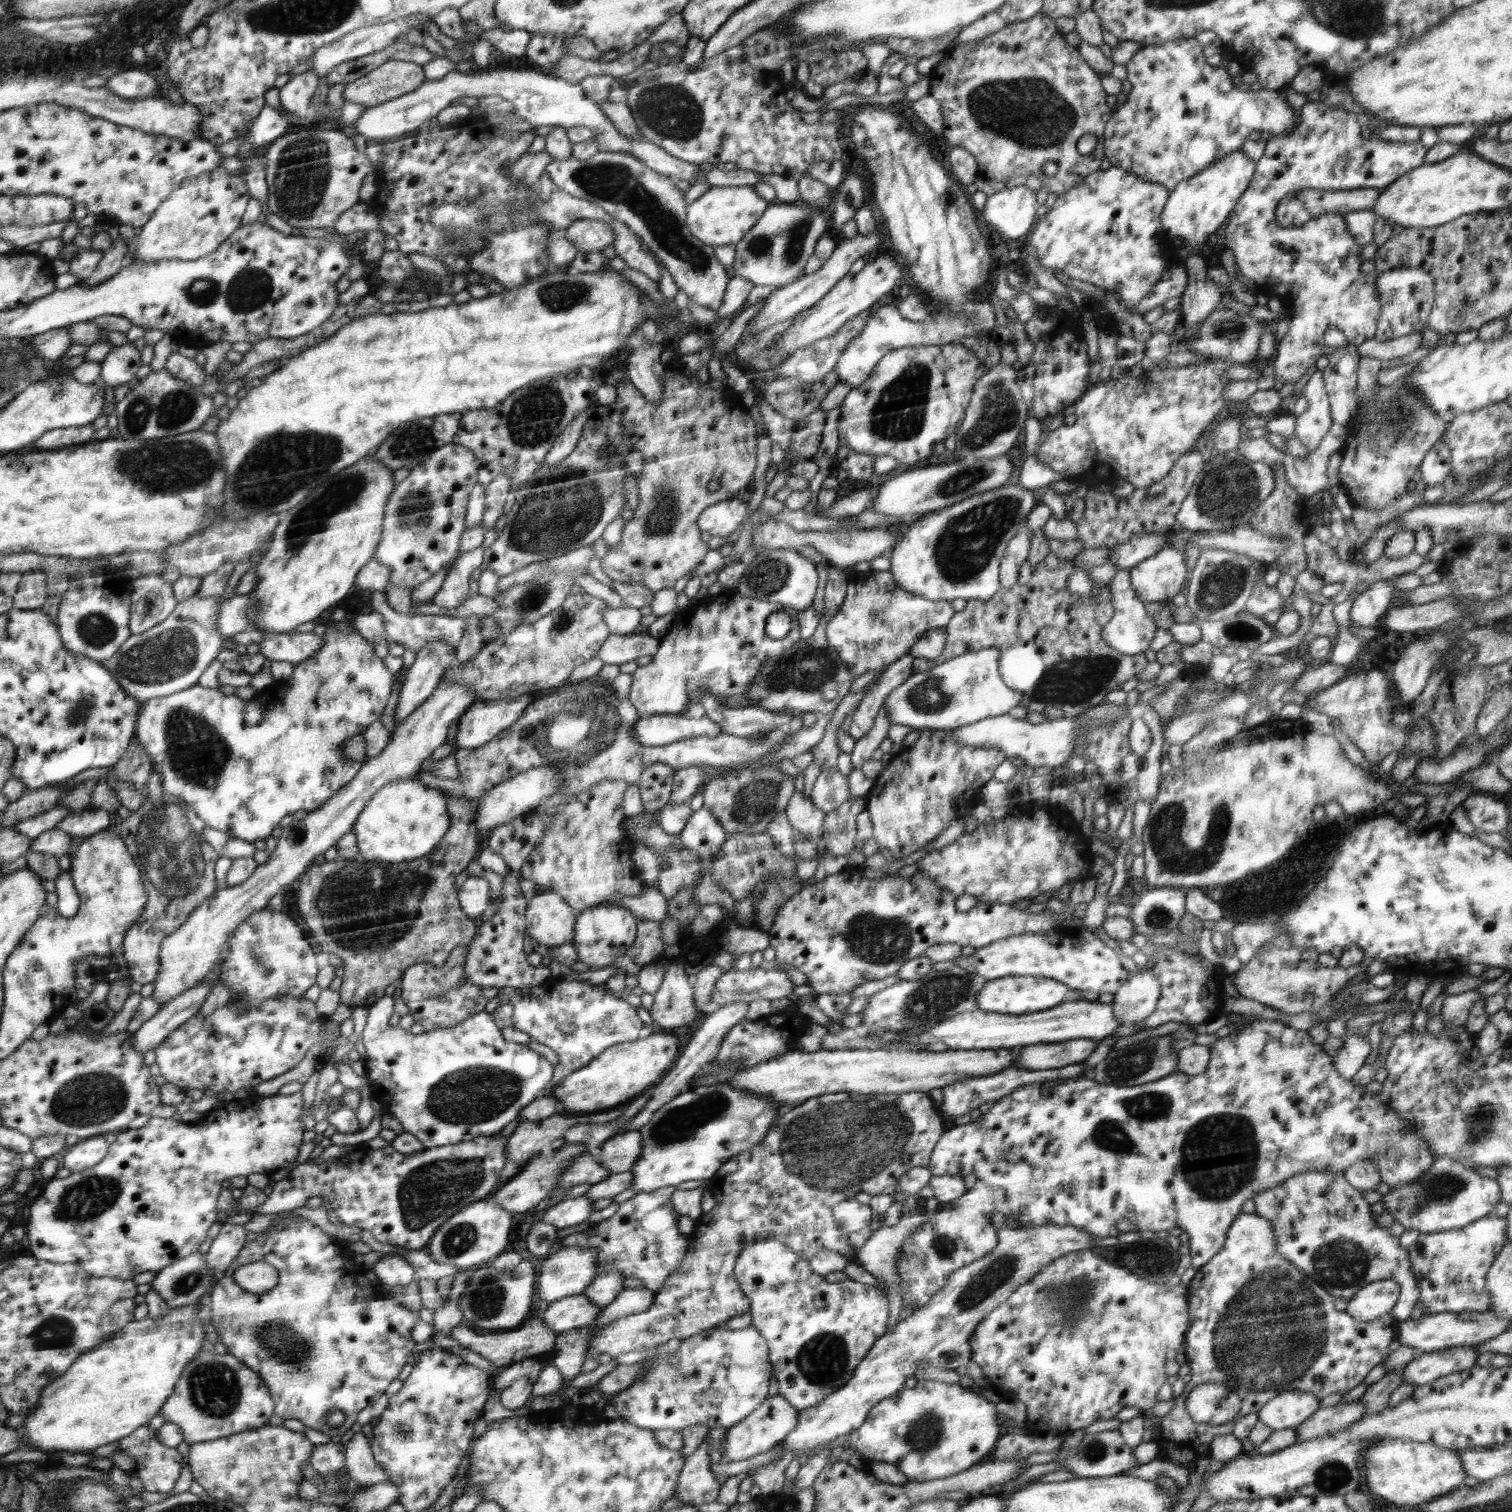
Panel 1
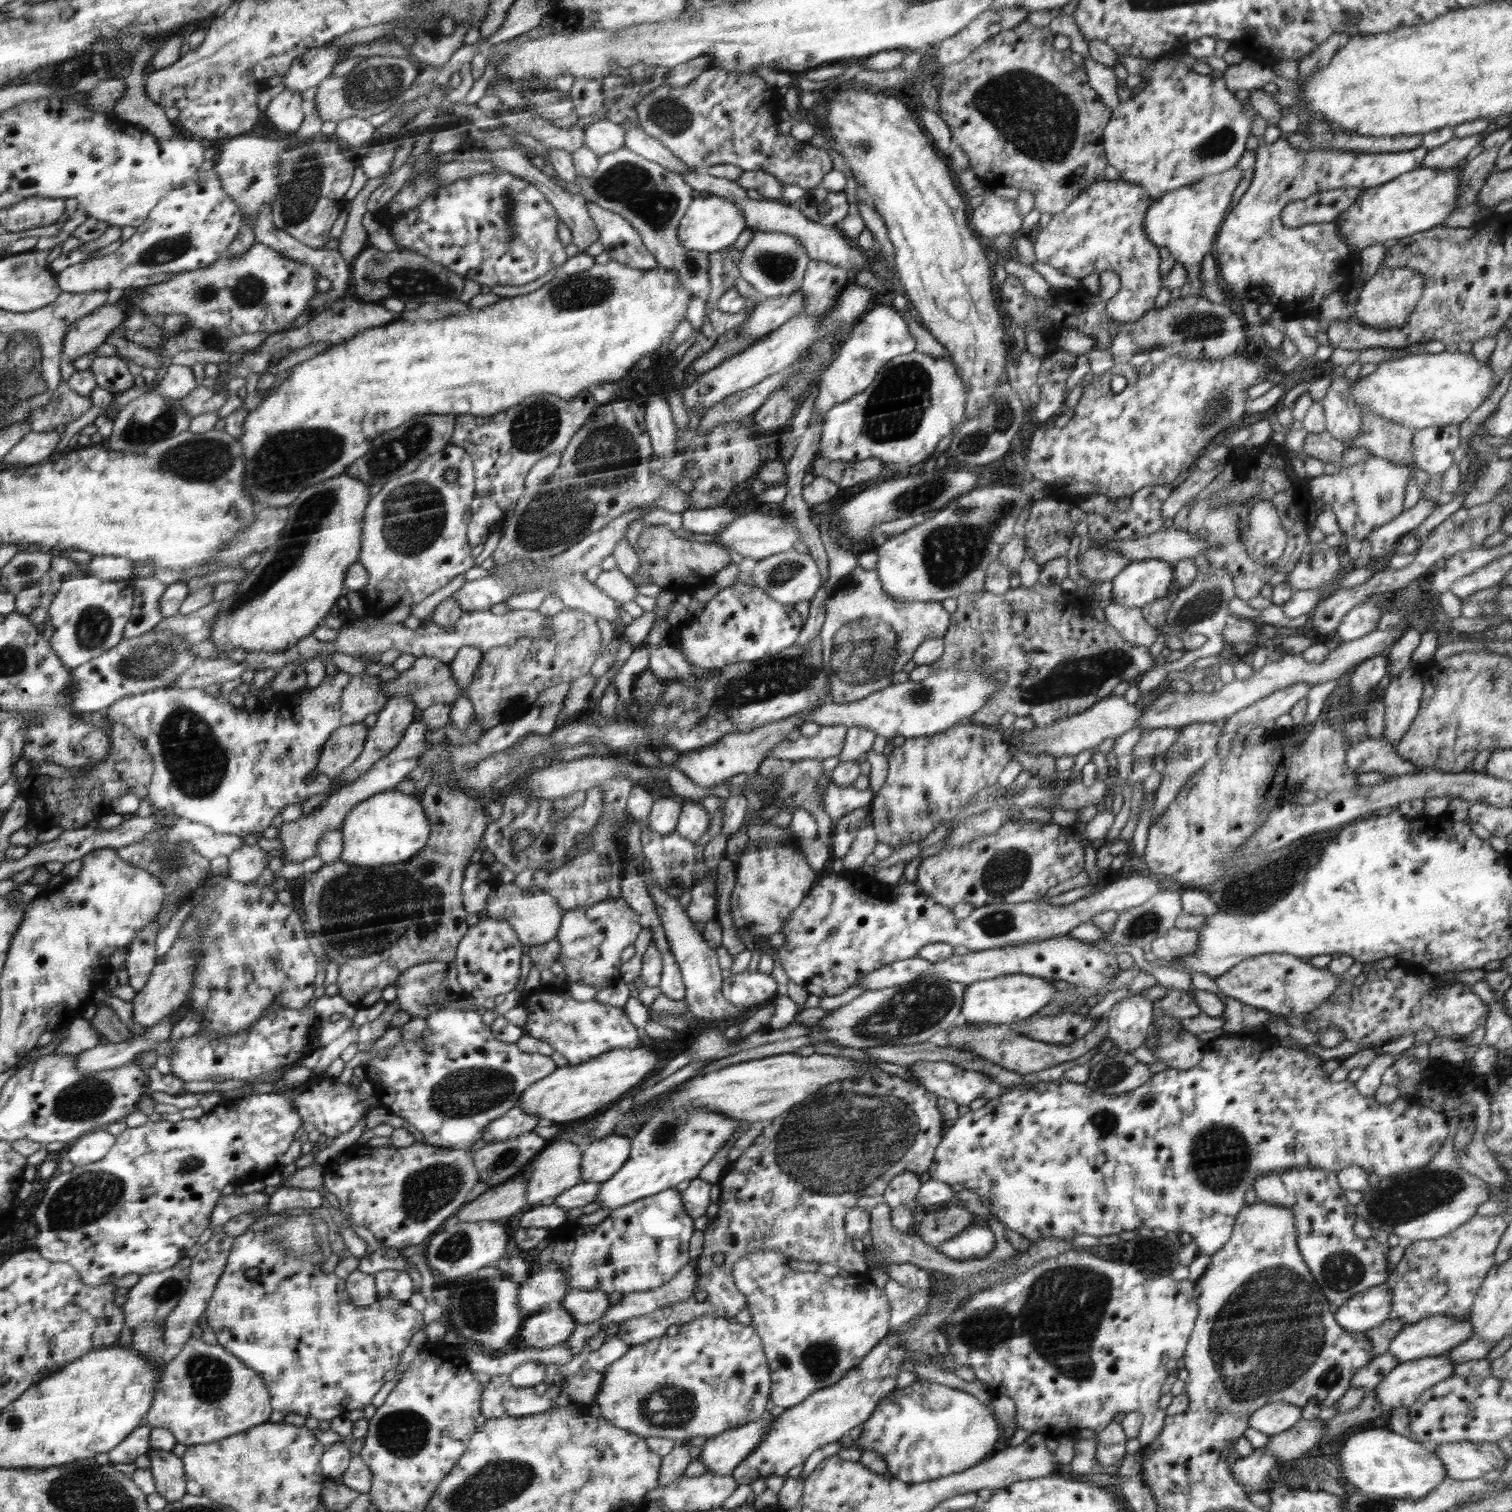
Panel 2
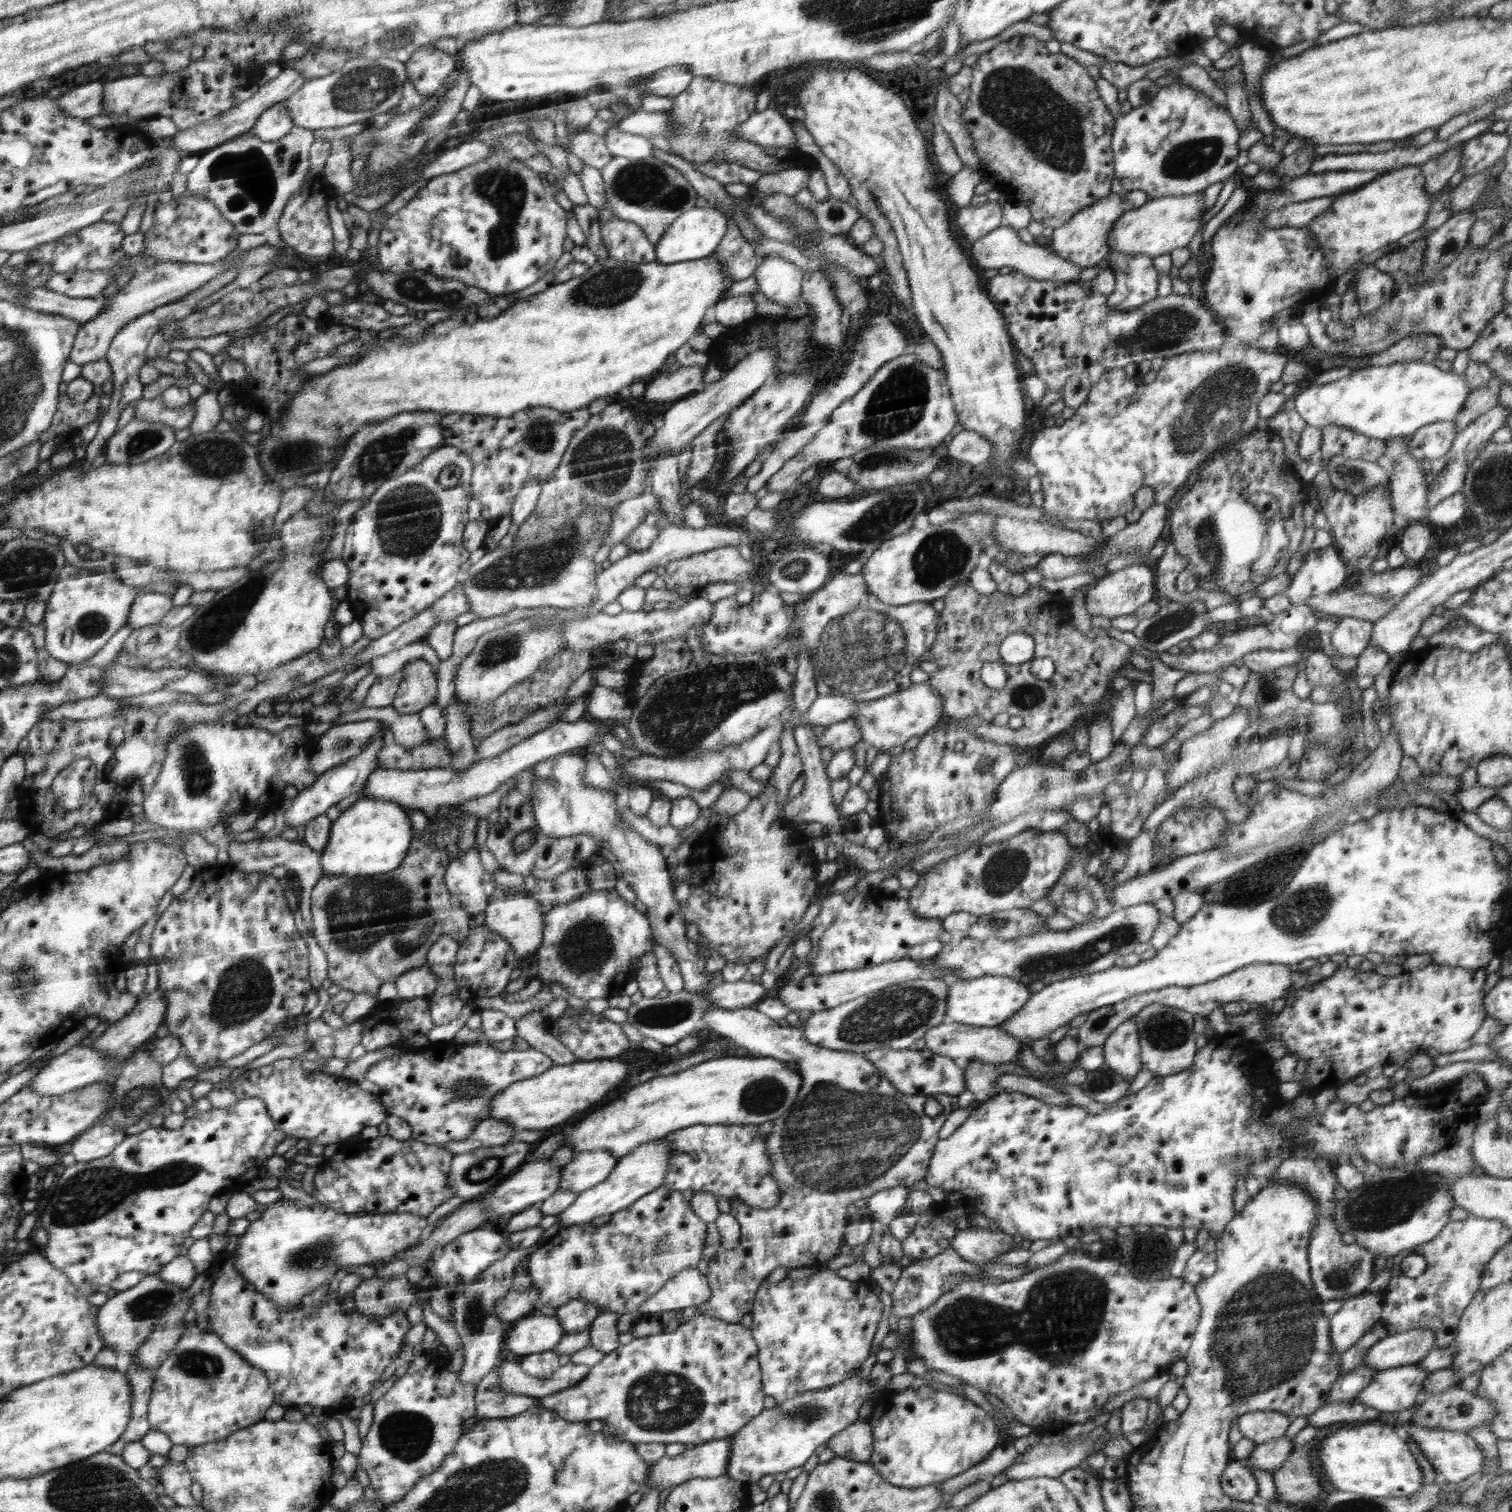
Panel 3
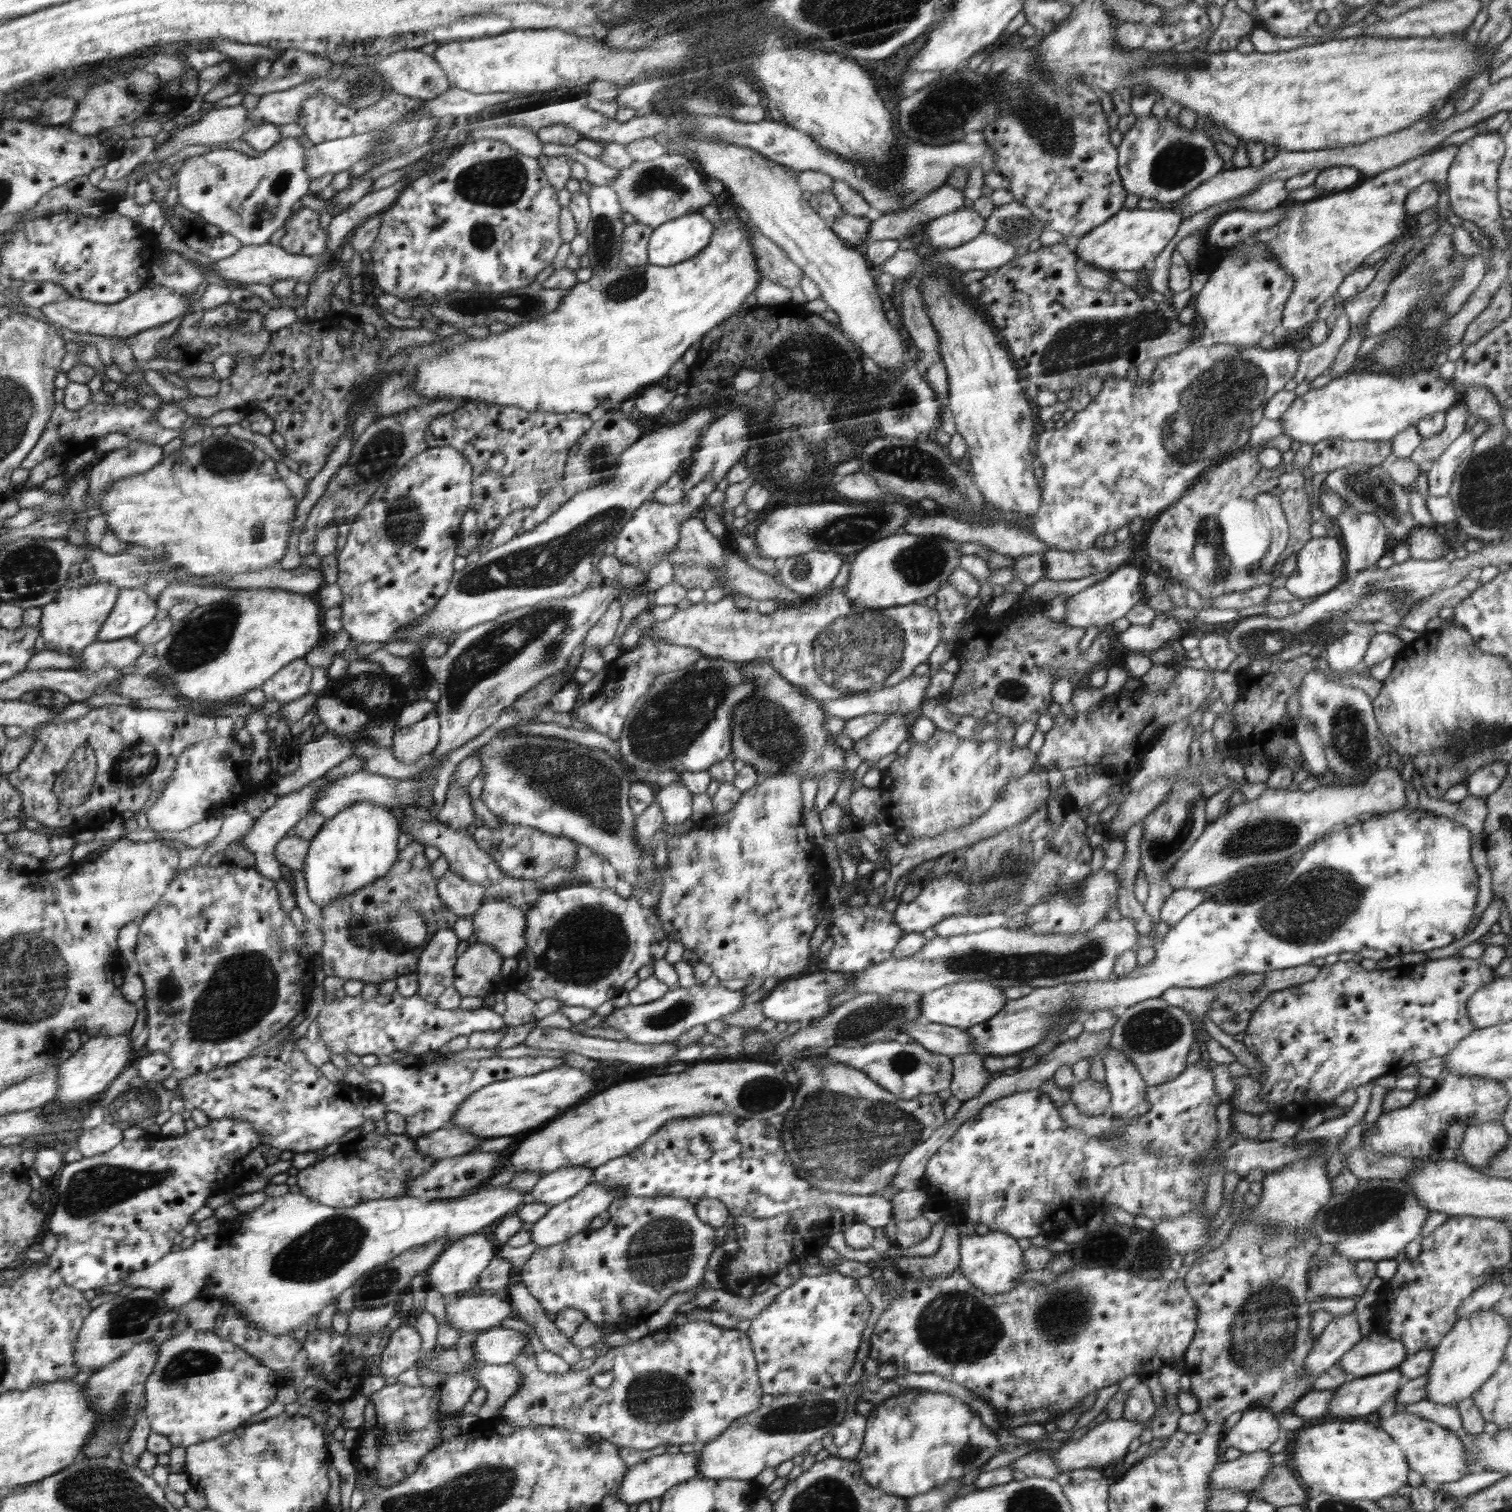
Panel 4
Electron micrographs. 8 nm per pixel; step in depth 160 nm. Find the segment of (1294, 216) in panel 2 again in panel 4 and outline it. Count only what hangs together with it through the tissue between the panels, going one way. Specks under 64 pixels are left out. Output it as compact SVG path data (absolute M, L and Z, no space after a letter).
M1283 204L1268 212L1234 209L1218 216L1211 224L1207 242L1212 248L1226 248L1256 231L1271 227L1286 218Z

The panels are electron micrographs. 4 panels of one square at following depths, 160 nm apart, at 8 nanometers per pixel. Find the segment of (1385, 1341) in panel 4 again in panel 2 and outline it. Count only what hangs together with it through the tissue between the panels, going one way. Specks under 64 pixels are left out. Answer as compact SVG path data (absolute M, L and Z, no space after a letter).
M1434 1315L1405 1326L1388 1345L1388 1352L1398 1362L1410 1362L1426 1356L1442 1355L1451 1348L1473 1336L1473 1328L1469 1321L1454 1320L1451 1316Z

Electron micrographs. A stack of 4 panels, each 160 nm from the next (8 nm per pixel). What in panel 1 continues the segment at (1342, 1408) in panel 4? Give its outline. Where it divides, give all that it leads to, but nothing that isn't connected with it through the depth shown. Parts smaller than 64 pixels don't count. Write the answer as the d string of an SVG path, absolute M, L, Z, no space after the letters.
M1450 1347L1428 1352L1405 1364L1403 1384L1426 1385L1442 1376L1474 1367L1479 1353L1474 1347Z

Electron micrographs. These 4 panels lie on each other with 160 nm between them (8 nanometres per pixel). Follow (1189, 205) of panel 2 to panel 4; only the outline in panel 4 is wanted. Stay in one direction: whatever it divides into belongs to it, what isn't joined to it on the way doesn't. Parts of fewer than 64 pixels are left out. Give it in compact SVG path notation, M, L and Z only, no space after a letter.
M1138 207L1134 210L1129 210L1122 208L1116 215L1106 220L1105 223L1099 224L1090 232L1087 232L1081 239L1077 239L1073 249L1078 257L1078 263L1083 260L1086 265L1105 271L1136 271L1142 269L1146 264L1150 264L1162 252L1162 249L1174 238L1178 226L1180 226L1183 220L1184 217L1174 210L1141 210Z

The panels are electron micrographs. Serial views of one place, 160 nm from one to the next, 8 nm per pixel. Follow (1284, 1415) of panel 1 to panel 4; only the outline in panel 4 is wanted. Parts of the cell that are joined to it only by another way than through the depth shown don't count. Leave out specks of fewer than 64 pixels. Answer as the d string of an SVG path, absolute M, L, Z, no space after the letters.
M1250 1409L1218 1442L1220 1454L1230 1448L1236 1448L1243 1454L1266 1451L1282 1434L1278 1419L1272 1412L1266 1409Z

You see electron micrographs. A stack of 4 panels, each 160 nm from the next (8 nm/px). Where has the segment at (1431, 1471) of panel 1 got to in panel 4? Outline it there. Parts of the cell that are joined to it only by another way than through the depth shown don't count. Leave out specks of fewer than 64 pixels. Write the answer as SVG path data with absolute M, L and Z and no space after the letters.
M1322 1419L1299 1429L1296 1432L1296 1442L1294 1442L1294 1448L1287 1462L1293 1470L1298 1472L1298 1478L1308 1488L1311 1488L1310 1496L1327 1492L1346 1500L1376 1500L1389 1496L1391 1492L1408 1483L1408 1470L1410 1469L1402 1455L1402 1449L1390 1435L1386 1435L1386 1432L1373 1423L1360 1420L1345 1422L1341 1419Z

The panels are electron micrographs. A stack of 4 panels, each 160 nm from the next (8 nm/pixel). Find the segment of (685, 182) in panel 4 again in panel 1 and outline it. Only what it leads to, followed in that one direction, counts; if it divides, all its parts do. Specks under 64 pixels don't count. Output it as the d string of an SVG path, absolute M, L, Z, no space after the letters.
M599 150L590 160L578 160L572 154L566 160L553 160L545 170L556 188L565 189L566 192L581 197L582 200L593 201L614 219L628 225L630 230L639 236L647 250L650 250L651 254L657 256L657 260L666 266L676 286L682 288L690 300L712 310L720 308L730 280L726 273L727 268L716 259L713 246L698 240L698 237L695 237L684 224L687 216L686 202L682 192L676 188L675 178L656 172L649 165L642 163L638 157L626 151Z

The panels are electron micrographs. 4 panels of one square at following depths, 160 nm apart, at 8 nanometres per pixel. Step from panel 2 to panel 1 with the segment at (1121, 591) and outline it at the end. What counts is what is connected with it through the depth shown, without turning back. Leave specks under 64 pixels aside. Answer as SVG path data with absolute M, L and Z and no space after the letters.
M1165 547L1129 570L1131 589L1144 603L1171 600L1184 591L1190 575L1185 559L1184 552Z

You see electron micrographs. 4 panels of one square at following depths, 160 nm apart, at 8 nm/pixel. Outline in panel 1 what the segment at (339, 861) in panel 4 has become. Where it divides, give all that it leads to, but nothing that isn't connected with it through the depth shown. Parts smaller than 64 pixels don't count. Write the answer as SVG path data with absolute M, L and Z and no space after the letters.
M415 776L382 787L366 803L353 833L364 859L379 862L405 862L432 853L444 840L452 824L444 791L422 784Z

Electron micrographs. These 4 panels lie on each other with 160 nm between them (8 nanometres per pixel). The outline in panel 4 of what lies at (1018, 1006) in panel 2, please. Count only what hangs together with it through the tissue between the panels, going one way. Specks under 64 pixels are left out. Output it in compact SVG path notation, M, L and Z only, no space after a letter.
M963 982L947 984L932 992L923 994L920 1003L920 1018L927 1023L939 1023L968 1030L991 1019L1008 1002L1002 987L988 982Z

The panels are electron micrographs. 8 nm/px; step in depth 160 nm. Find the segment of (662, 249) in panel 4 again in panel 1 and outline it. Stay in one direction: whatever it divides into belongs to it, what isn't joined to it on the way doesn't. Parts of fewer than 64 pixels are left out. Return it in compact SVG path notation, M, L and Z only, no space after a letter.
M712 186L690 204L686 225L698 240L710 246L736 244L752 230L770 204L754 191L754 186Z

